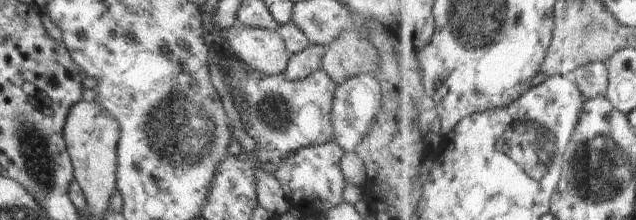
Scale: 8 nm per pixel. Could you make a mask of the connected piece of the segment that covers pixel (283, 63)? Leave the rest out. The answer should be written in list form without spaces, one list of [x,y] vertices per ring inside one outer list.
[[[237,19],[227,29],[227,33],[225,33],[225,37],[223,37],[221,43],[228,44],[229,49],[233,51],[233,55],[247,68],[251,68],[267,77],[281,76],[283,71],[285,71],[285,67],[287,67],[287,61],[291,57],[277,30],[262,30],[247,27],[239,23]]]

